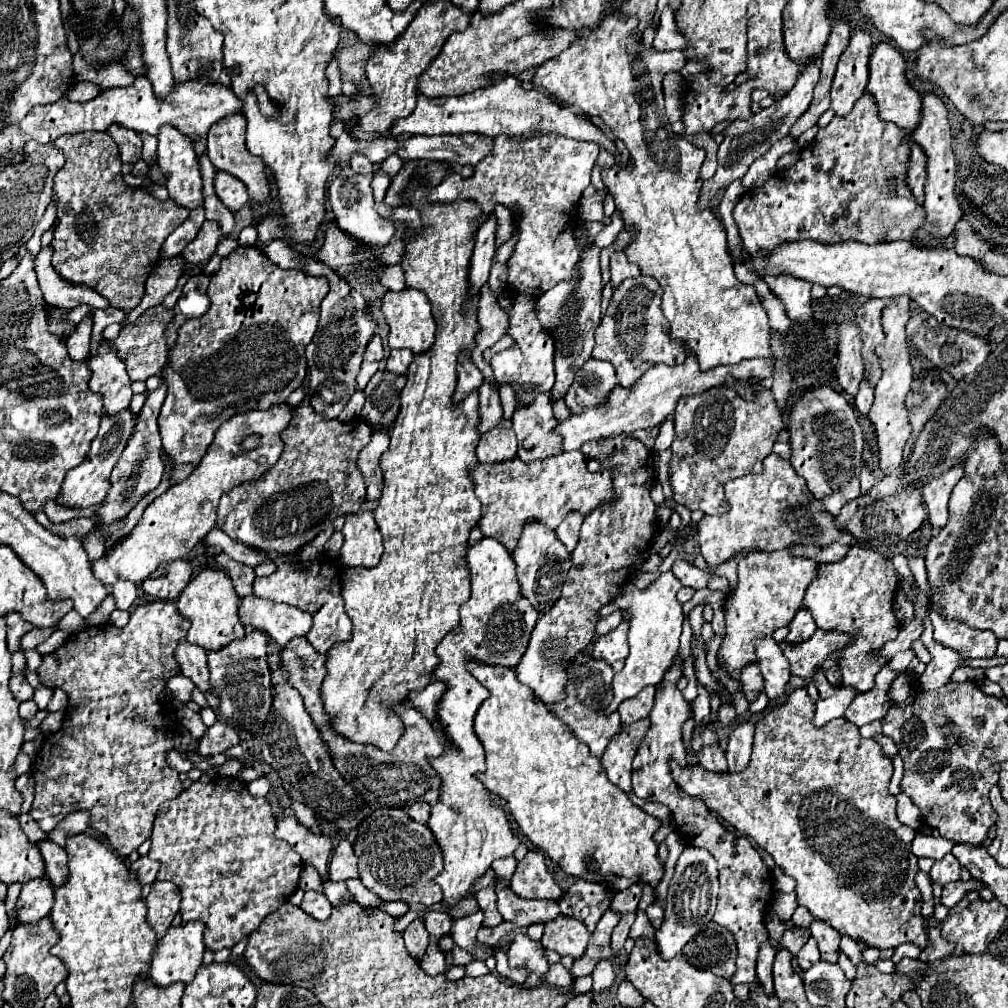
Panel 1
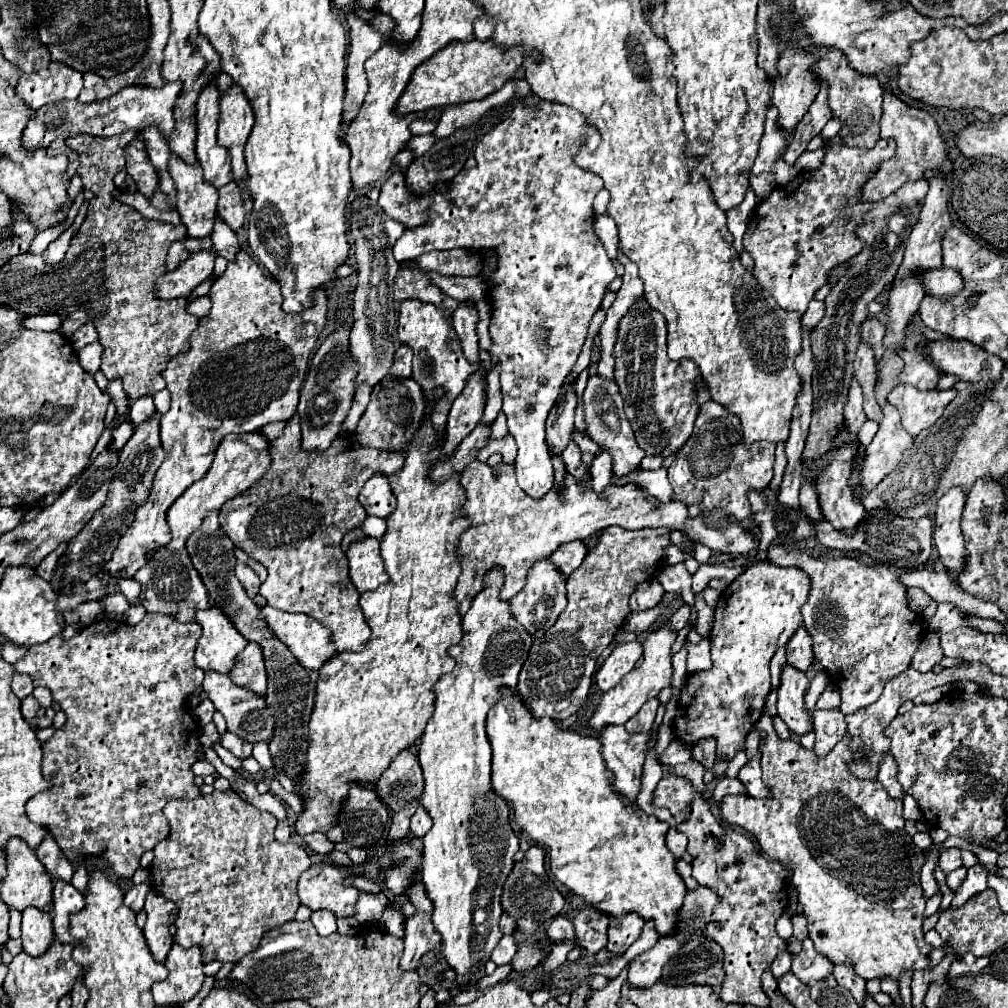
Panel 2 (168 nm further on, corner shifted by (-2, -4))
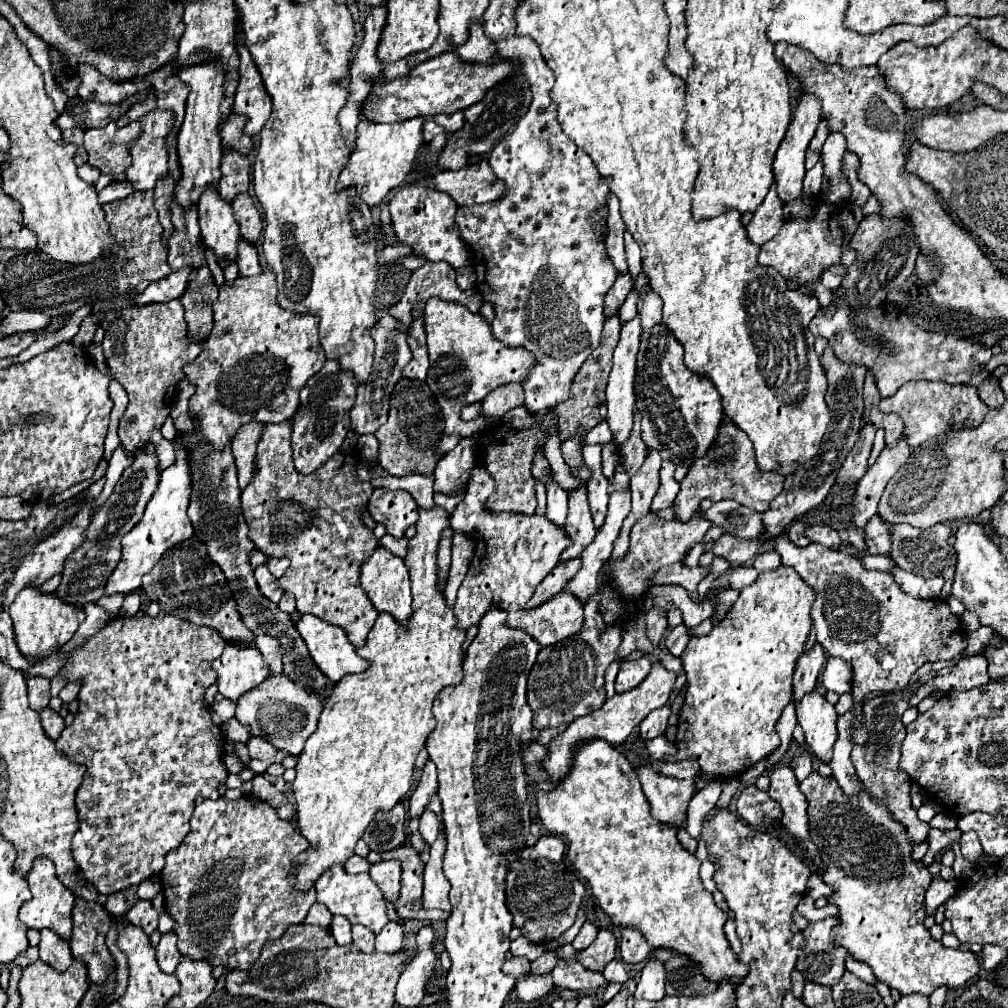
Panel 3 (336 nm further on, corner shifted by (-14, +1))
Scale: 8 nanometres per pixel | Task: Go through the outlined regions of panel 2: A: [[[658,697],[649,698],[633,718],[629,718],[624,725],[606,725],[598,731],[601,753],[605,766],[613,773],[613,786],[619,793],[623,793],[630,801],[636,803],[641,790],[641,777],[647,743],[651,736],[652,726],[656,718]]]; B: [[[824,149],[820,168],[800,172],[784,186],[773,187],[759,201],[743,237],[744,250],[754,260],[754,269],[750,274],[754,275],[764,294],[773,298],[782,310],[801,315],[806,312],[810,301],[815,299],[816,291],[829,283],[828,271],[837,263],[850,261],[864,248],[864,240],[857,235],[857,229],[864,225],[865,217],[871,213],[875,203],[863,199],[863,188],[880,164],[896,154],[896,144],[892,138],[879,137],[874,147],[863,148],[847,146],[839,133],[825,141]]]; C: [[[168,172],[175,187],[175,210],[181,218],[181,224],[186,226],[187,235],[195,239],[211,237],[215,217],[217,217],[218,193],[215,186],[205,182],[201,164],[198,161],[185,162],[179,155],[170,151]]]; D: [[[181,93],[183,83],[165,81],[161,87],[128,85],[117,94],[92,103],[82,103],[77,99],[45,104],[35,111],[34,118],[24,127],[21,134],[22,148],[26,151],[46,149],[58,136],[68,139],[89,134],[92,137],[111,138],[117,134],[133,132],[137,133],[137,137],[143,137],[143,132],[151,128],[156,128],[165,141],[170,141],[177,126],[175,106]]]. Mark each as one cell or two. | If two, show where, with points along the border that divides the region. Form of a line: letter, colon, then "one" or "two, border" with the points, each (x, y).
A: two, border (623, 725), (629, 732), (649, 733)
B: one
C: one
D: one

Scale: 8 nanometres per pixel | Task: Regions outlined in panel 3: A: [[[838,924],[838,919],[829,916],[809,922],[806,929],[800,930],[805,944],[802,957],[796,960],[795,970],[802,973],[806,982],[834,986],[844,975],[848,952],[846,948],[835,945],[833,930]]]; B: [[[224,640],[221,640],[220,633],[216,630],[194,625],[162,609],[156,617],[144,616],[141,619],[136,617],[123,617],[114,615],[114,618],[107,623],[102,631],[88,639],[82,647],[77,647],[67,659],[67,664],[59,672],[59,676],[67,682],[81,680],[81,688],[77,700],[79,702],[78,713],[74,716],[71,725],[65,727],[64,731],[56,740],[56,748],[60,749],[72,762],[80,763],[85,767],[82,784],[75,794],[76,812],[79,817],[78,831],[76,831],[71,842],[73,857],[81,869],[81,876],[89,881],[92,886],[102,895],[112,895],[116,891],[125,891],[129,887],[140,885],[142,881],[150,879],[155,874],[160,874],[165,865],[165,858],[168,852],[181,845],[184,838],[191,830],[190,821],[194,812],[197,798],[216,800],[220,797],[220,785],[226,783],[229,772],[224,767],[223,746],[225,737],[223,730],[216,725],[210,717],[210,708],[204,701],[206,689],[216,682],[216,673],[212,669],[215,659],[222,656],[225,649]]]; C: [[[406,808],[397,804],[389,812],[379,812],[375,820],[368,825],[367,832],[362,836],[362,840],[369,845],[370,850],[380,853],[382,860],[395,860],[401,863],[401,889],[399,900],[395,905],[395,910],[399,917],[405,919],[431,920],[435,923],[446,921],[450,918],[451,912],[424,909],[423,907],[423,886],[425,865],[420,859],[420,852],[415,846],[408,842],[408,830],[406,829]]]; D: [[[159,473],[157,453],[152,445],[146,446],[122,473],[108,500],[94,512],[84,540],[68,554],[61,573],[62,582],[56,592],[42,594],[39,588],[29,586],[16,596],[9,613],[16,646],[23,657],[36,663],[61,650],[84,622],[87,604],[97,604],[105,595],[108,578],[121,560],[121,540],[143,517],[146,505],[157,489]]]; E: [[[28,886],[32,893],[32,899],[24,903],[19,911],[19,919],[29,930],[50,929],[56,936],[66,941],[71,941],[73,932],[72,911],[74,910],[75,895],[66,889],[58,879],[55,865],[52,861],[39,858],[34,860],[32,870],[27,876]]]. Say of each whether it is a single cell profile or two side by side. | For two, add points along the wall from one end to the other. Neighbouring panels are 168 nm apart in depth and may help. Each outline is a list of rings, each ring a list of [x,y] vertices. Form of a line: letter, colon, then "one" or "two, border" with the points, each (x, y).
A: one
B: one
C: two, border (407, 841), (399, 847), (383, 851), (380, 854)
D: two, border (55, 593), (69, 604), (83, 608)
E: one

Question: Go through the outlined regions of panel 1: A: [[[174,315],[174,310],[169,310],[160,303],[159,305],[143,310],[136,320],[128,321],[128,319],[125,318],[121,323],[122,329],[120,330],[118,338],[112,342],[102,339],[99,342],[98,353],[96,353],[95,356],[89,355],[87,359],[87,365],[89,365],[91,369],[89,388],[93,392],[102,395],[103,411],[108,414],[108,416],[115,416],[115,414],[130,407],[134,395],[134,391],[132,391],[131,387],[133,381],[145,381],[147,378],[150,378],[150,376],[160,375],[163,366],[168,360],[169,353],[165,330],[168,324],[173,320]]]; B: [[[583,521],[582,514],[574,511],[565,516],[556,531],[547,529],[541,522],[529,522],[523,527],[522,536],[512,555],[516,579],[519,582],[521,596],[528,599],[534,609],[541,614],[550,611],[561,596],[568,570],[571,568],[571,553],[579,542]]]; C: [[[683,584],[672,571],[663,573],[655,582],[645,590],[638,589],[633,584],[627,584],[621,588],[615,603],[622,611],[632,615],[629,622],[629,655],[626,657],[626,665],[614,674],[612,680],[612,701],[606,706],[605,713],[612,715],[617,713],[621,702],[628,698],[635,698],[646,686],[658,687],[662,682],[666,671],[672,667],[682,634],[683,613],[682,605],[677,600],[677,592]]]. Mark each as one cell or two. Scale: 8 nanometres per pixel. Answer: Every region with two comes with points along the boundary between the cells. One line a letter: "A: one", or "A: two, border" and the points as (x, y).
A: two, border (111, 342), (110, 347), (125, 366), (126, 373), (132, 381)
B: two, border (555, 531), (556, 537), (570, 553)
C: one

